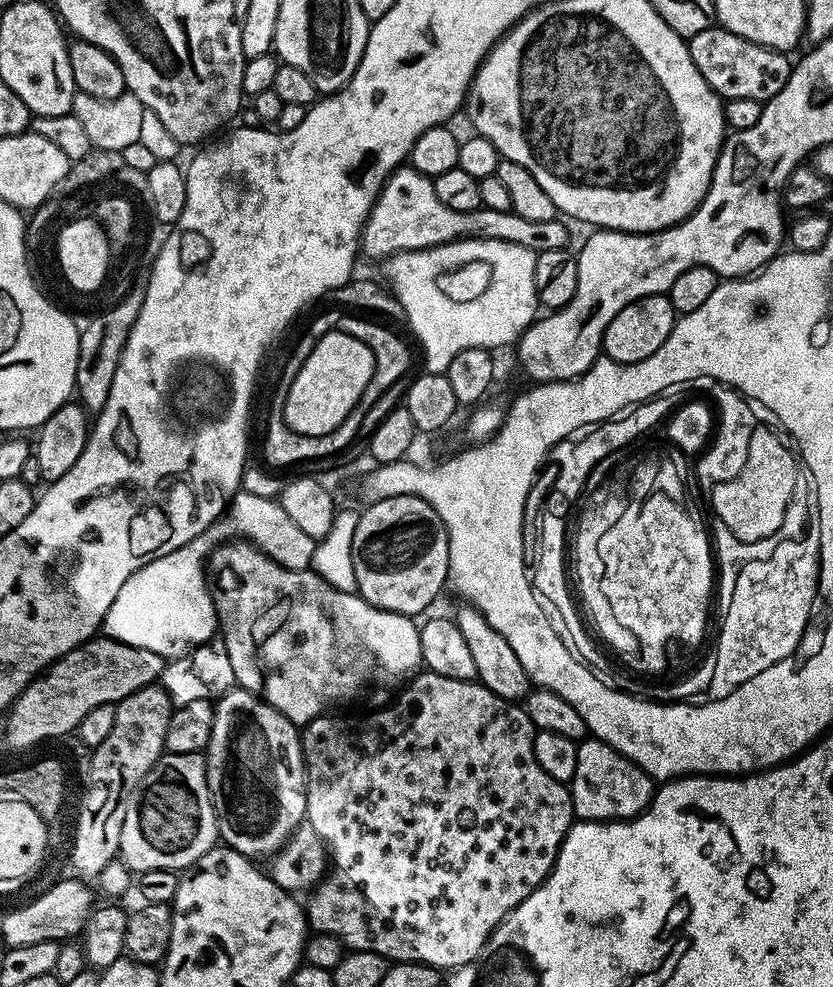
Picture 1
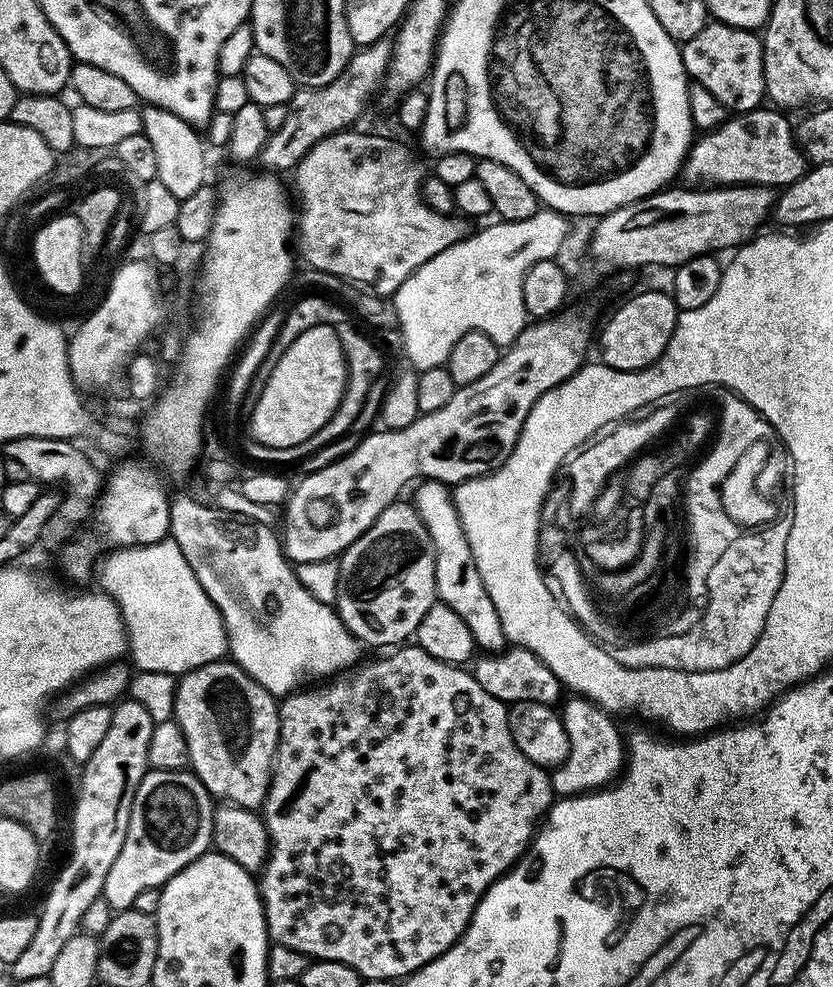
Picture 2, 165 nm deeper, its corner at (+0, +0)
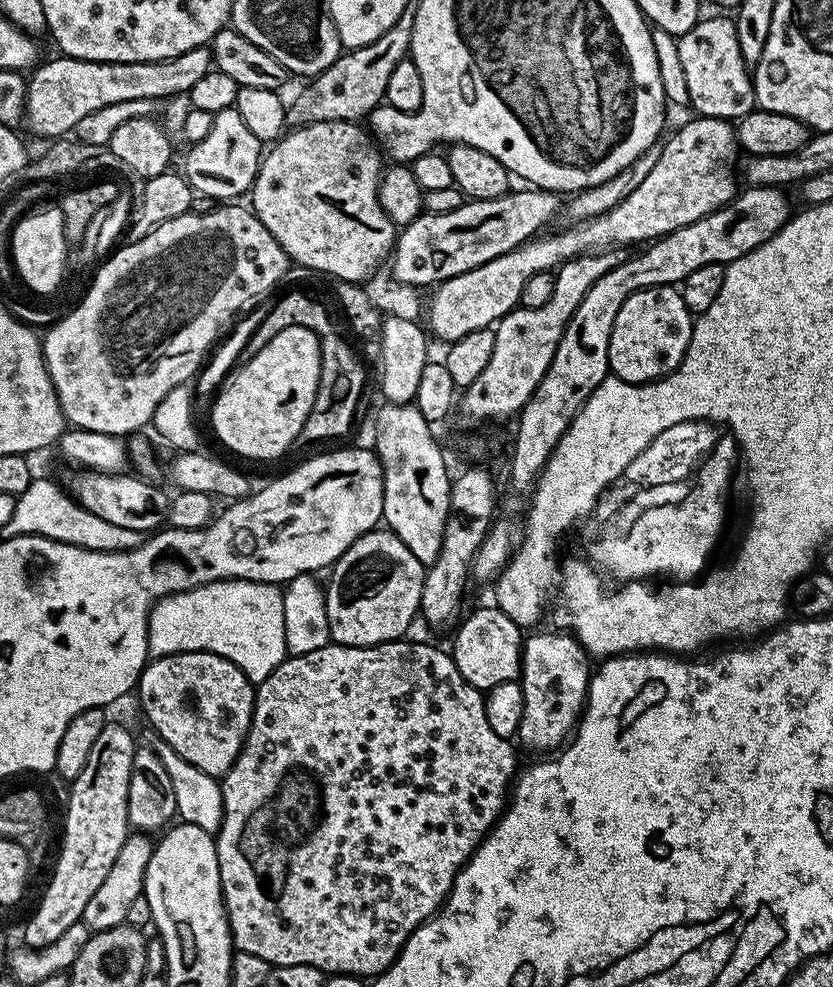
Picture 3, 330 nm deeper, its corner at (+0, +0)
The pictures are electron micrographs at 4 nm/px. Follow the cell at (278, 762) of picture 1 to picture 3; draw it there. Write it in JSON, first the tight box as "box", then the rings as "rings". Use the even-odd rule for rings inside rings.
{"box":[139,652,256,778],"rings":[[[179,652],[173,656],[158,656],[149,659],[148,663],[145,664],[144,673],[140,675],[139,692],[140,708],[144,711],[145,718],[152,723],[153,730],[160,735],[159,739],[163,743],[170,745],[182,758],[186,758],[186,762],[198,766],[198,770],[202,770],[211,776],[220,778],[223,777],[224,773],[231,770],[232,763],[240,757],[240,752],[244,748],[244,740],[248,736],[248,731],[252,725],[254,702],[256,701],[256,689],[252,681],[246,678],[246,674],[242,674],[242,670],[237,664],[213,652]]]}

